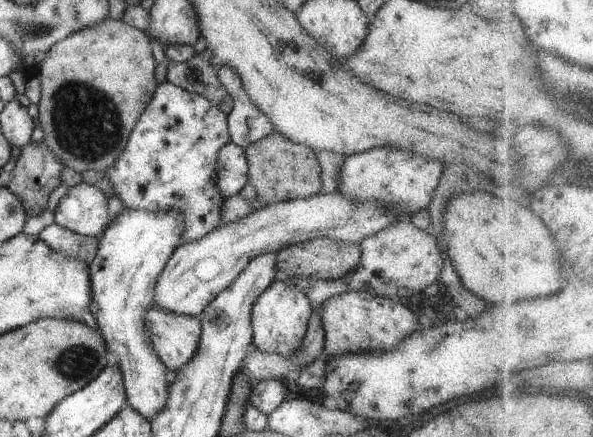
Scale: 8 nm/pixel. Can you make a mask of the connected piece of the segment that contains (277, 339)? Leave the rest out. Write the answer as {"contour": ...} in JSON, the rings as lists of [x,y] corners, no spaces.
{"contour":[[[284,278],[272,282],[266,288],[266,292],[260,294],[252,307],[252,348],[268,352],[268,354],[280,354],[280,356],[290,356],[292,352],[300,350],[308,330],[312,310],[313,305],[309,298],[293,282]]]}

